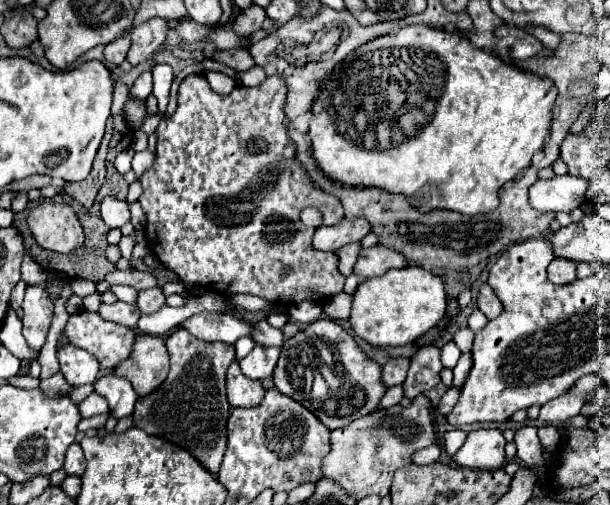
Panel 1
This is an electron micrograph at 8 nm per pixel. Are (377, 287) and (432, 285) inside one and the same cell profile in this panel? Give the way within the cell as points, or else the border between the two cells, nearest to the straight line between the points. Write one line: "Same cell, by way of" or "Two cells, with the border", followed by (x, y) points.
Same cell, by way of (378, 292), (423, 296)

